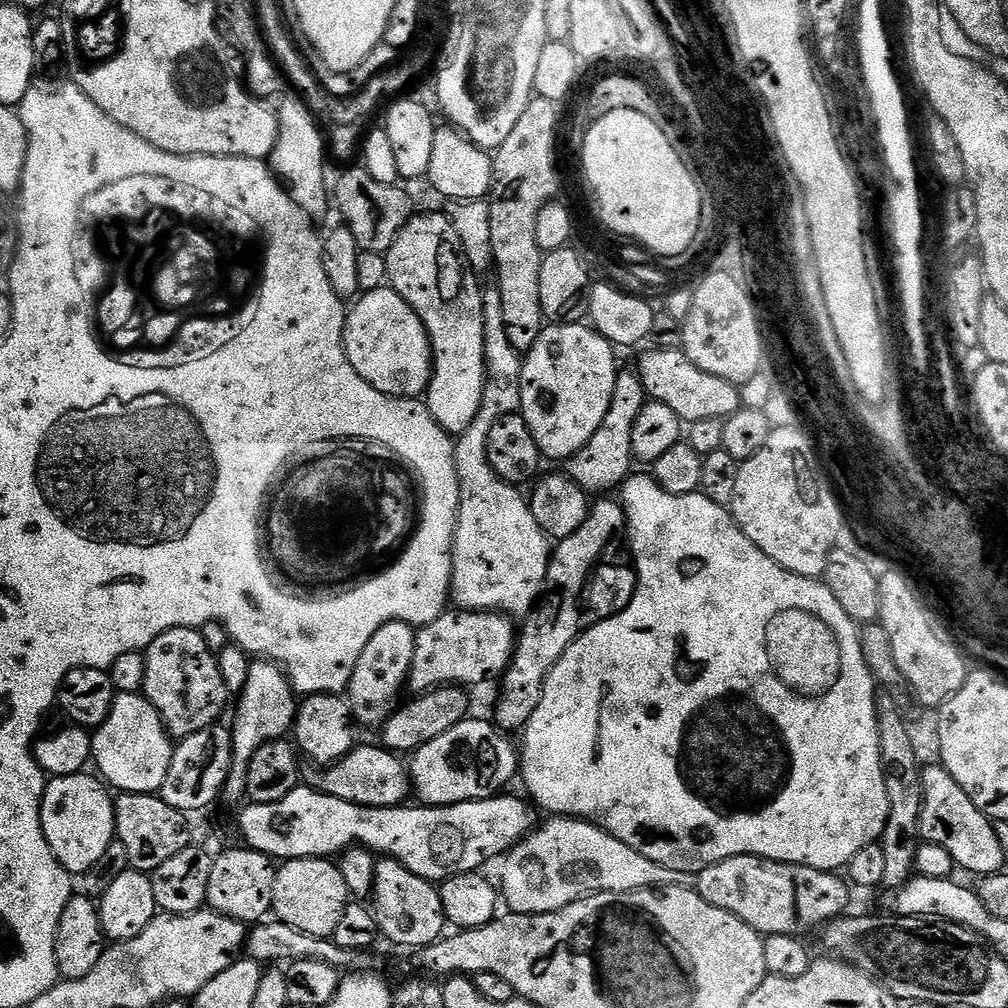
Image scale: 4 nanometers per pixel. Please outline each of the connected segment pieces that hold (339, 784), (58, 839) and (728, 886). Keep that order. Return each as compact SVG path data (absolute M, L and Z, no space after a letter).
M372 744L353 747L337 764L312 766L303 773L302 780L309 788L342 798L359 808L399 808L410 796L410 777L405 761L395 752Z
M79 772L73 776L57 776L47 781L44 800L40 803L42 830L56 861L67 872L82 874L102 858L106 846L116 839L116 805L114 796L103 779Z
M735 856L706 866L694 880L694 891L710 906L734 914L746 926L764 936L800 936L845 915L850 884L843 875L783 864L761 856Z

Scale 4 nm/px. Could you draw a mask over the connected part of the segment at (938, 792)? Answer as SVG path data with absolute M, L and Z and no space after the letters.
M939 763L925 767L920 773L920 781L924 783L922 798L922 814L920 815L920 835L927 843L937 844L950 854L953 865L957 869L965 868L973 872L976 878L995 876L1005 867L1006 858L1002 854L1002 842L998 842L996 825L988 815L978 810L974 802L954 782L954 778Z

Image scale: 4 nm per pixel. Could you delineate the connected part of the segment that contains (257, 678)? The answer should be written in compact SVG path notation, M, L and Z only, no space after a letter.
M263 658L250 663L250 674L243 690L238 693L236 717L230 723L232 733L232 769L226 778L224 792L246 793L246 774L250 758L266 742L287 737L296 723L298 696L288 680L288 674L278 664Z

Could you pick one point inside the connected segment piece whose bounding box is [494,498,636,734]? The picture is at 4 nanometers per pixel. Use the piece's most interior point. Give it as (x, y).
(570, 601)

